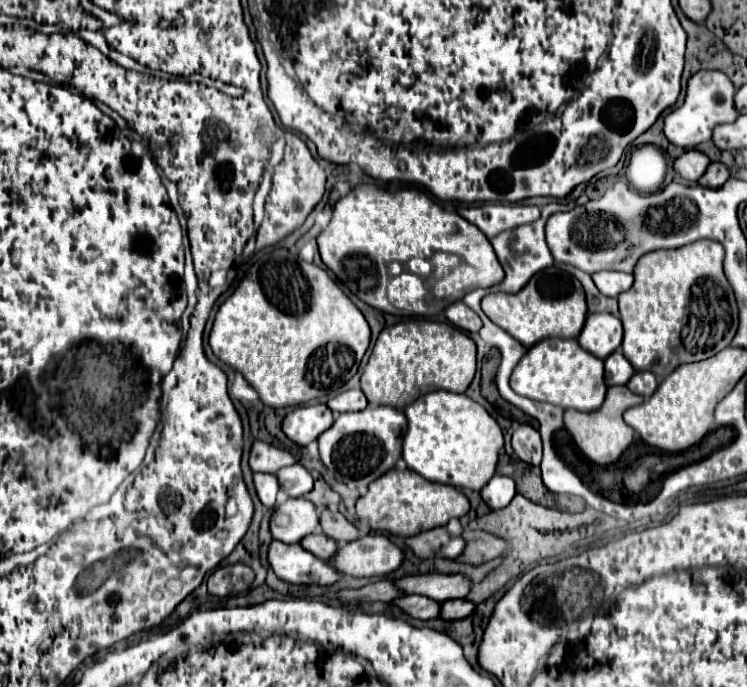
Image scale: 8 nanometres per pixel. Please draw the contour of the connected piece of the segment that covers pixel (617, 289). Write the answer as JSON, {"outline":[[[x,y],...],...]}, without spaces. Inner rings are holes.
{"outline":[[[595,272],[593,282],[605,296],[619,296],[633,286],[633,274],[625,272]]]}

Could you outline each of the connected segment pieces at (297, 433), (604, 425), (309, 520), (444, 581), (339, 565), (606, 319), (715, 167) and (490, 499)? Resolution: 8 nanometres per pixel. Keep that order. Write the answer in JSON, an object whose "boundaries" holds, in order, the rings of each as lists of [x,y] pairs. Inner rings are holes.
{"boundaries":[[[[325,404],[299,406],[283,418],[283,432],[295,444],[307,446],[321,432],[331,428],[331,424],[333,424],[333,416]]],[[[609,386],[605,402],[599,410],[593,412],[579,412],[579,410],[565,410],[565,428],[573,436],[575,444],[581,452],[595,464],[611,464],[615,462],[623,450],[633,442],[633,428],[623,422],[623,412],[631,406],[641,404],[643,398],[629,392],[627,386]]],[[[289,498],[271,516],[271,534],[285,544],[299,544],[305,536],[319,530],[315,504],[305,498]]],[[[419,574],[397,580],[405,594],[421,594],[437,602],[465,598],[473,582],[463,574]]],[[[363,536],[345,544],[331,564],[345,576],[373,578],[395,572],[405,560],[405,554],[387,536]]],[[[601,312],[587,316],[587,322],[577,340],[581,348],[605,360],[611,352],[615,352],[621,346],[621,338],[623,338],[621,320],[613,314]]],[[[711,162],[707,172],[701,176],[699,184],[707,186],[707,188],[719,188],[729,180],[729,176],[731,176],[731,172],[723,162]]],[[[495,474],[481,490],[481,496],[483,500],[487,502],[489,508],[497,510],[497,508],[505,508],[513,496],[517,494],[515,490],[515,482],[509,478],[509,476],[501,476],[501,474]]]]}

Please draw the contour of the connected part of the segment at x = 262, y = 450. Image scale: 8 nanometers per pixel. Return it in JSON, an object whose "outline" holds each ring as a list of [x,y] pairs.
{"outline":[[[259,440],[253,442],[251,458],[249,458],[249,466],[251,466],[253,472],[277,474],[283,466],[291,466],[295,462],[297,462],[295,456],[291,452],[287,452],[287,450],[275,448],[275,446],[259,442]]]}

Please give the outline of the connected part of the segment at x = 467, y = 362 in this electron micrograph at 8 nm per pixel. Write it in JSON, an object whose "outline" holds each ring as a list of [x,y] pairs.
{"outline":[[[409,320],[385,328],[361,376],[361,390],[371,404],[405,410],[419,396],[433,390],[465,392],[475,376],[475,342],[453,324]]]}

